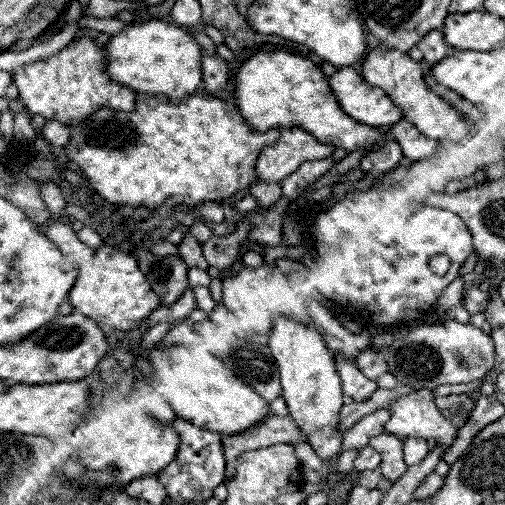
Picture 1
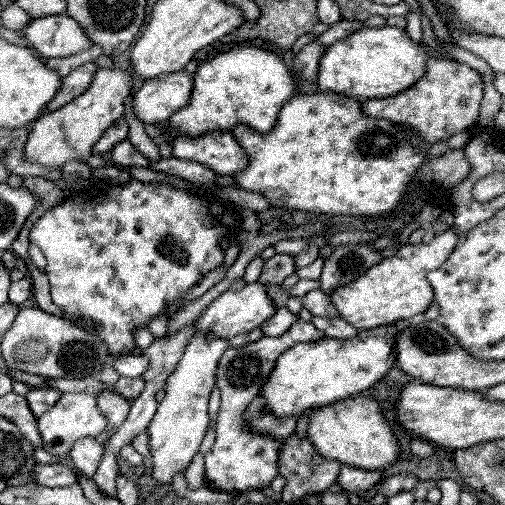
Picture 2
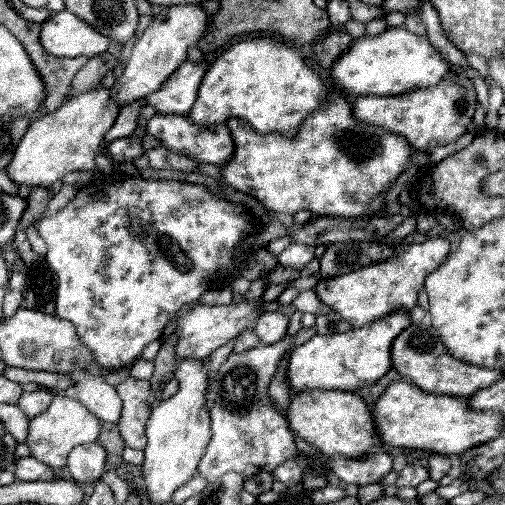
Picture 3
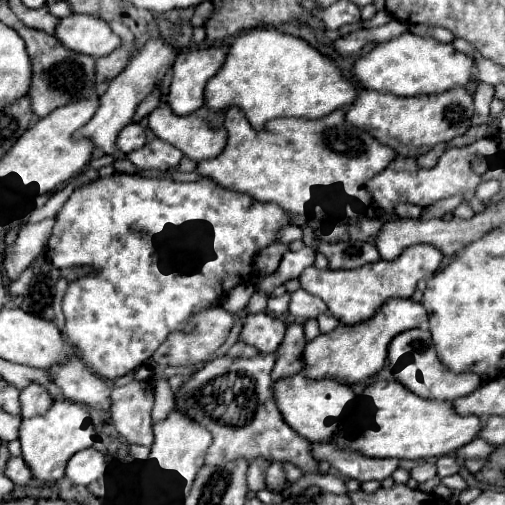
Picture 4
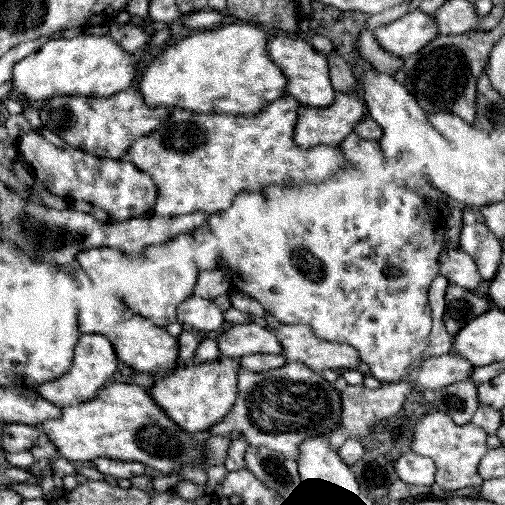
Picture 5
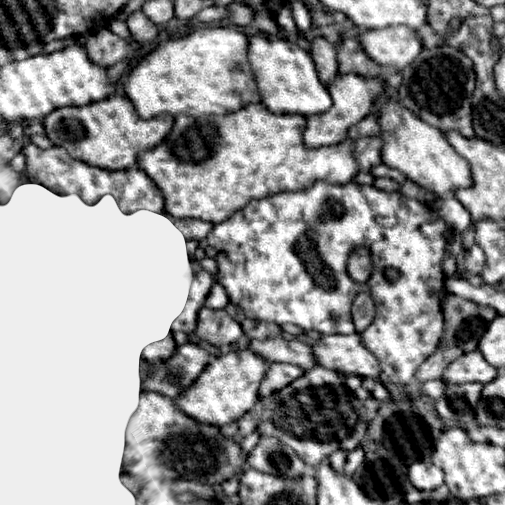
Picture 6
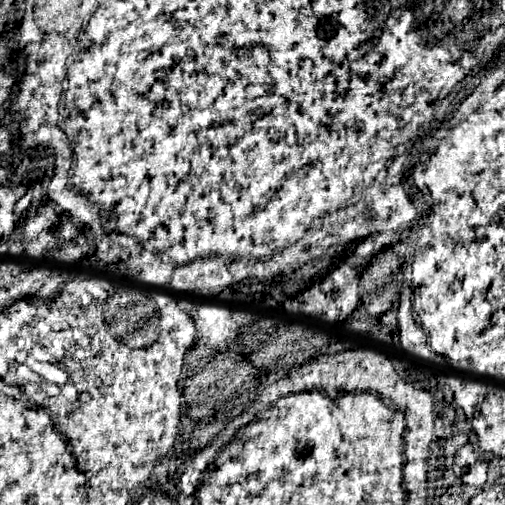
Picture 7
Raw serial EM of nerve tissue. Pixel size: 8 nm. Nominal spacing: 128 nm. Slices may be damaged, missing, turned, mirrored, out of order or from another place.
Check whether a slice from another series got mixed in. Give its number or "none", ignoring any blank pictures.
7

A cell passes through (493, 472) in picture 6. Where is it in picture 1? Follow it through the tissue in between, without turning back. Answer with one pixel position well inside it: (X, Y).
(415, 416)

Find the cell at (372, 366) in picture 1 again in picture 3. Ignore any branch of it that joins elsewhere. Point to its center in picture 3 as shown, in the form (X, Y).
(144, 369)

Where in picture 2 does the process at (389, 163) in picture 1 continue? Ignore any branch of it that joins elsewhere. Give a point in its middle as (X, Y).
(125, 156)

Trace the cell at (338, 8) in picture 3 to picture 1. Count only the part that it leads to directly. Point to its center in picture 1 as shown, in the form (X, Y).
(186, 12)

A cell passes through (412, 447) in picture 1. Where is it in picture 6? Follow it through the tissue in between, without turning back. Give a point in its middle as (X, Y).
(424, 476)

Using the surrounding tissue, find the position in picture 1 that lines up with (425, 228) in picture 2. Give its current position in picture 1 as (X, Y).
(85, 223)

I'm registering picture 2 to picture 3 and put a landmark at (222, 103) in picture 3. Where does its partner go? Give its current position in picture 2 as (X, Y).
(222, 103)

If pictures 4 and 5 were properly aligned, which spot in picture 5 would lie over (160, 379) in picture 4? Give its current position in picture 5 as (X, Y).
(338, 381)

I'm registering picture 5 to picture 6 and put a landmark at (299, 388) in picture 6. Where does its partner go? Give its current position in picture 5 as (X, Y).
(289, 383)

